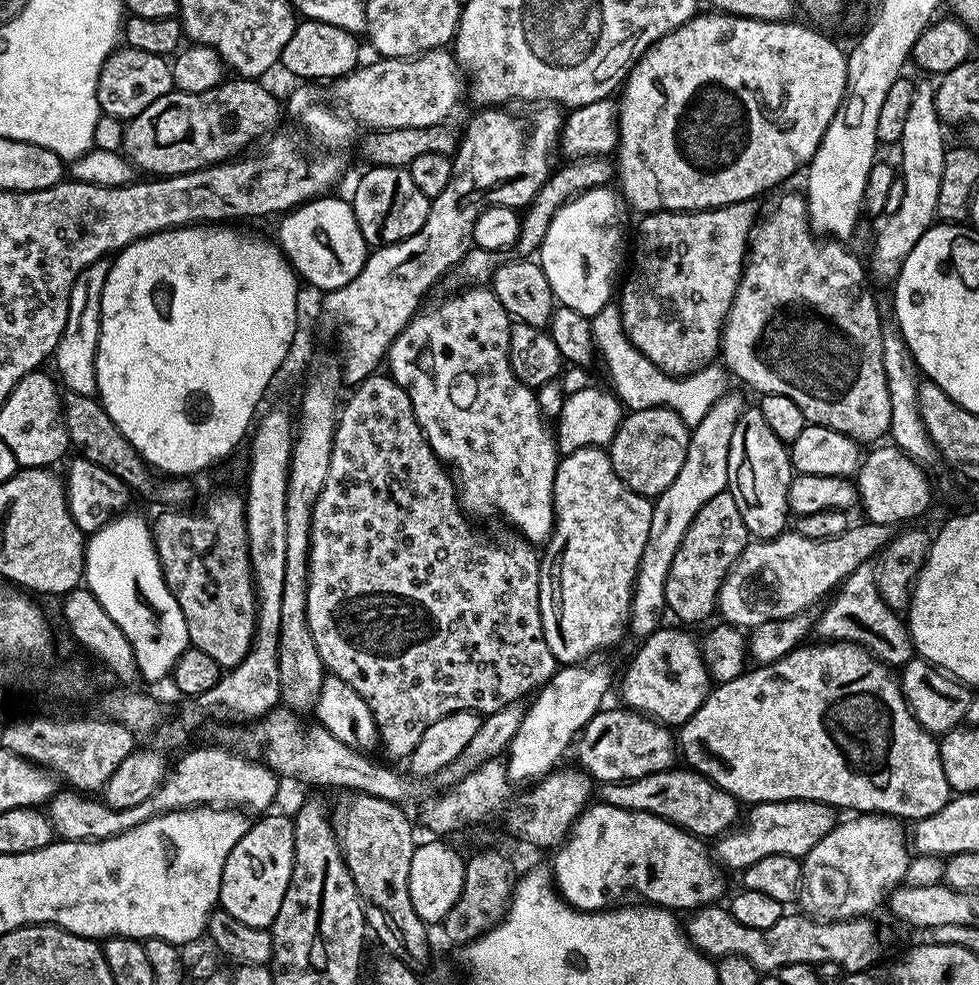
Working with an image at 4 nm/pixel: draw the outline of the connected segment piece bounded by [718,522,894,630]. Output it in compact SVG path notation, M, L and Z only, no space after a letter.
M861 522L853 523L842 534L825 540L806 538L795 530L785 530L772 540L750 542L732 563L722 582L719 619L741 630L751 630L762 622L797 616L808 610L804 608L810 607L815 600L823 601L855 568L869 563L893 535L893 525Z

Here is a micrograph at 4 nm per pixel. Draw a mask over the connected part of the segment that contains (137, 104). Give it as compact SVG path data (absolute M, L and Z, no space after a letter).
M120 46L108 55L98 74L96 97L103 115L127 122L142 114L150 102L158 102L158 98L170 91L173 91L172 66L165 57L150 54L146 50Z

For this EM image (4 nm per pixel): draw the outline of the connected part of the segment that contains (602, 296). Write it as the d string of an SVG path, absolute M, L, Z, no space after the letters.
M598 187L592 189L586 189L585 192L578 193L571 200L568 200L564 205L562 205L557 213L554 214L553 220L550 222L549 229L546 230L545 240L542 241L540 249L538 251L538 263L540 268L545 272L546 281L549 283L550 290L552 291L553 301L557 305L569 308L570 310L578 310L578 314L587 316L589 318L596 316L602 311L607 304L613 303L614 293L618 288L618 280L616 284L616 275L620 272L620 255L625 255L626 244L624 248L624 212L625 209L622 207L622 197L619 191L613 190L611 187Z

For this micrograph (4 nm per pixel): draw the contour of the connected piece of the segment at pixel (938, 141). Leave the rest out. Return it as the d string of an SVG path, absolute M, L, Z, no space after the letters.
M919 77L913 83L909 113L903 123L898 141L900 164L898 172L904 182L904 197L896 212L887 215L874 240L868 270L876 281L891 283L900 273L900 262L909 256L925 230L931 228L936 220L939 187L945 165L947 143L944 144L944 126L937 114L935 83L929 77Z

